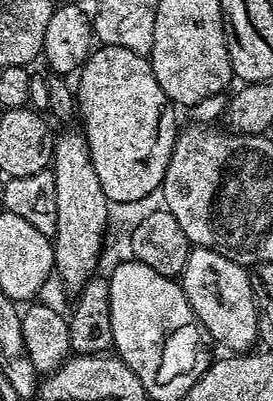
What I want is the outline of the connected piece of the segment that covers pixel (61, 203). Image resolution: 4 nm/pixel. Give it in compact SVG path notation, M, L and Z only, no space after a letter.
M70 130L67 134L59 133L54 144L54 160L52 163L56 180L56 232L53 236L54 269L59 278L71 292L82 289L82 285L95 277L98 257L102 254L102 241L106 238L106 221L110 218L112 203L104 196L104 188L100 188L100 176L96 176L96 168L92 168L92 156L86 143L85 133Z

